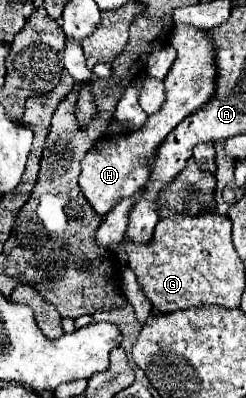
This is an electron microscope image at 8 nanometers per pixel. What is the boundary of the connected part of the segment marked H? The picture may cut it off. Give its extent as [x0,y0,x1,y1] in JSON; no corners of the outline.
[79,26,215,216]

